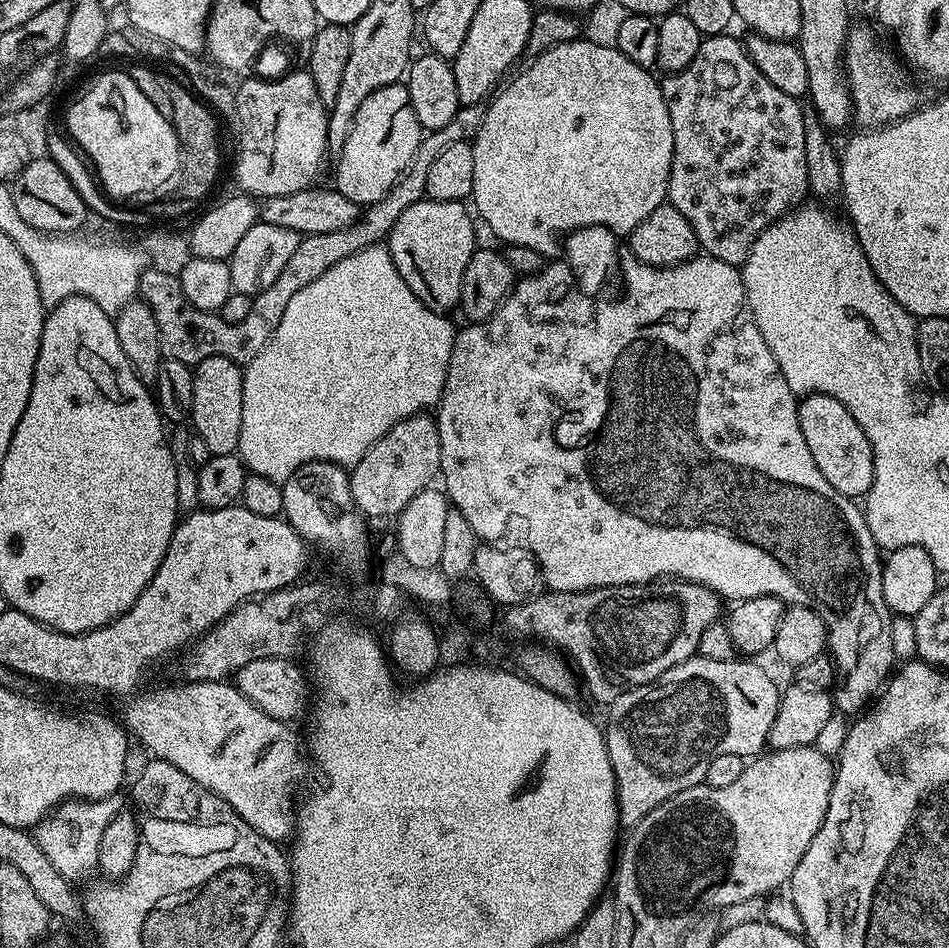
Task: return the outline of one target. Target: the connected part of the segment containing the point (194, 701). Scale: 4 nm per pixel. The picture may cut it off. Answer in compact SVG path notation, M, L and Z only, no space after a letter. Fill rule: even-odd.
M222 680L179 683L173 688L160 688L157 692L141 691L133 695L125 703L129 704L124 708L123 727L135 739L137 736L141 746L149 748L155 759L165 760L176 766L187 777L194 778L206 790L224 799L265 840L287 841L294 832L292 795L296 792L296 783L306 776L306 772L300 768L300 763L306 760L301 737L299 740L288 729L291 727L285 721L270 718L270 714L258 710L258 706L250 702L250 698L236 689L235 683Z

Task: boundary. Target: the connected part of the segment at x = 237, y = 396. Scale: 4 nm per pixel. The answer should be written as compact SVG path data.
M215 356L206 358L192 368L194 382L194 406L191 427L195 435L206 442L206 450L214 456L231 456L238 446L238 434L242 434L242 382L241 365L230 358Z

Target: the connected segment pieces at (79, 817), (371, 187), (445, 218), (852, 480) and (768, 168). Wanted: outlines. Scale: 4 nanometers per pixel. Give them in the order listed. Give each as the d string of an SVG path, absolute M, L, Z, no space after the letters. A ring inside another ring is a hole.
M119 795L108 796L104 800L66 800L55 812L44 817L35 825L34 835L42 854L50 858L50 863L58 874L66 879L79 882L83 876L97 871L98 850L102 843L102 833L110 826L114 814L122 811Z
M397 82L382 86L382 90L374 90L374 94L358 106L350 134L338 154L337 160L340 161L336 164L334 181L336 191L346 194L350 202L361 206L378 202L392 189L394 182L398 182L406 166L410 166L421 139L422 129L414 114L407 87Z
M427 198L414 202L414 206L406 209L398 218L398 222L394 222L392 233L389 234L386 247L390 250L394 266L398 270L398 274L402 274L402 282L406 282L406 286L410 286L410 290L414 290L414 294L423 304L430 310L441 314L451 313L451 308L455 309L460 302L460 291L462 290L462 274L466 274L466 262L470 262L470 258L476 253L478 241L476 241L476 228L472 225L474 216L471 211L464 209L465 205L459 200L454 202L442 202L441 200L429 200Z
M813 392L811 396L801 399L798 404L800 410L800 425L802 438L808 440L810 454L816 456L818 470L824 472L827 480L832 481L834 487L840 489L843 496L860 498L867 494L872 484L872 441L864 439L862 426L854 422L850 410L838 402L838 398L830 398L830 394Z
M732 34L701 39L698 54L694 54L694 62L690 62L690 66L686 66L681 72L665 75L660 80L660 89L666 98L666 110L670 110L670 122L674 130L674 154L668 179L667 203L672 204L674 210L678 210L678 214L682 214L682 218L686 218L686 222L690 222L690 226L694 226L696 243L707 255L718 258L722 262L730 262L737 266L743 265L744 259L750 254L756 239L766 232L775 220L789 215L793 205L803 201L809 195L805 131L803 130L805 109L800 108L801 101L797 97L782 94L782 90L778 90L778 86L774 86L774 82L770 82L770 78L766 78L766 74L762 74L762 70L758 70L758 66L754 66L754 62L748 56L747 47L741 41L739 44Z

